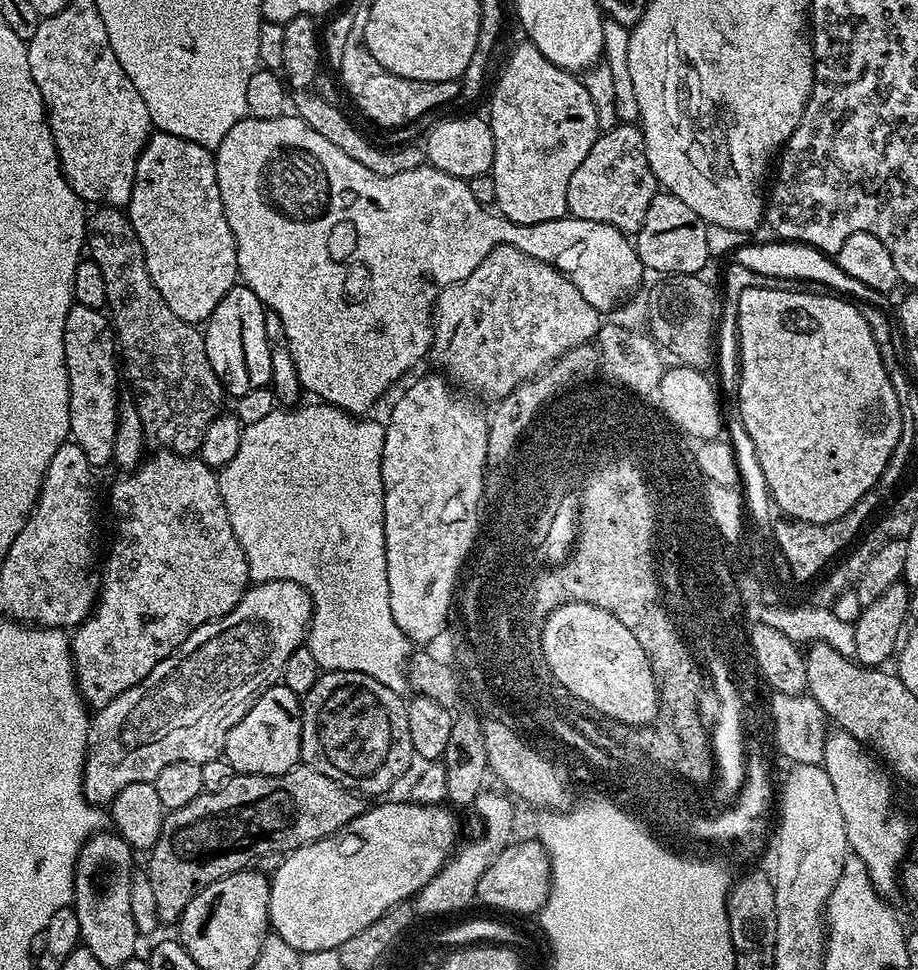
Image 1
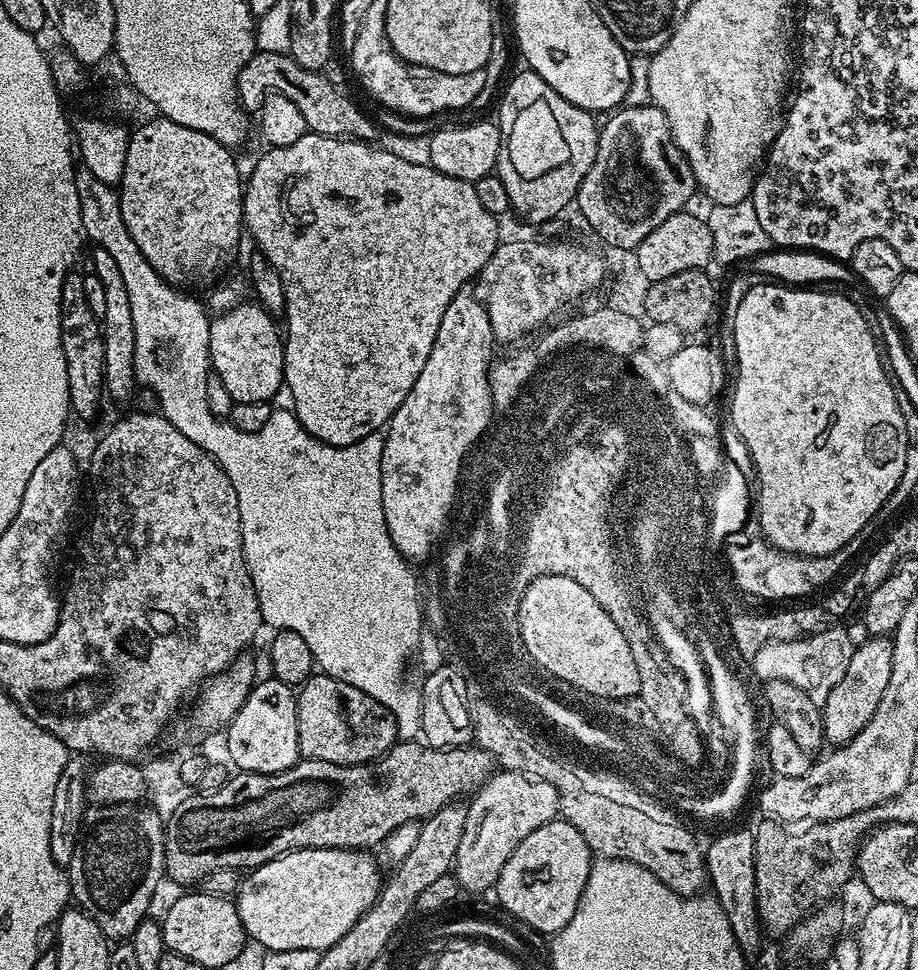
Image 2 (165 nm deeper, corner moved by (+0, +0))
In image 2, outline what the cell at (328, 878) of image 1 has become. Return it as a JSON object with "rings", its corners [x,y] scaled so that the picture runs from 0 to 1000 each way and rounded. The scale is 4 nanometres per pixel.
{"rings":[[[327,874],[324,878],[313,878],[303,887],[295,887],[285,893],[273,896],[269,900],[261,911],[261,916],[255,924],[255,931],[259,938],[259,946],[264,946],[264,955],[267,962],[273,968],[284,972],[292,981],[306,981],[307,979],[342,979],[343,981],[352,981],[353,978],[364,975],[364,971],[368,971],[368,967],[373,967],[373,963],[377,963],[377,959],[381,959],[386,955],[386,951],[390,951],[390,946],[394,946],[394,942],[402,934],[412,926],[416,914],[416,902],[414,903],[414,895],[410,892],[410,887],[405,884],[406,879],[401,876],[390,874]]]}

